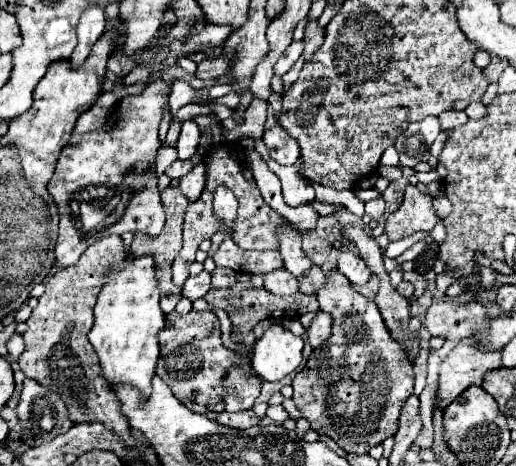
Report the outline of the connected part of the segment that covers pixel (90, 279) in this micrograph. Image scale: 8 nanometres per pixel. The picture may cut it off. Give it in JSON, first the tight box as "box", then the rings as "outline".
{"box":[18,234,136,448],"outline":[[[112,234],[108,238],[96,240],[74,266],[62,268],[60,272],[56,272],[54,276],[48,278],[46,282],[46,292],[38,298],[38,306],[32,310],[32,316],[28,318],[28,330],[24,334],[24,342],[26,342],[26,350],[20,356],[18,364],[22,368],[22,372],[28,378],[36,378],[36,382],[40,382],[42,386],[48,386],[50,390],[58,390],[60,396],[64,398],[64,404],[68,404],[68,412],[72,416],[74,424],[82,424],[82,422],[104,422],[106,426],[110,426],[116,434],[120,434],[126,442],[128,448],[136,448],[136,440],[130,436],[130,426],[128,420],[124,418],[124,414],[120,412],[120,404],[116,402],[116,394],[110,390],[106,378],[102,376],[102,366],[100,360],[94,352],[94,348],[88,342],[88,332],[94,326],[94,304],[98,298],[98,292],[102,288],[102,280],[106,276],[106,272],[110,268],[120,268],[124,264],[124,256],[126,256],[126,246],[122,244],[120,236]]]}

